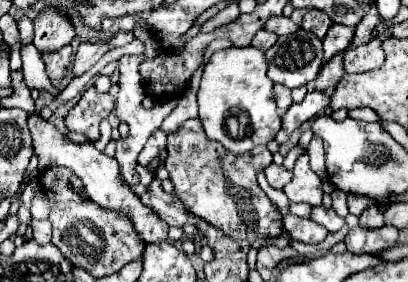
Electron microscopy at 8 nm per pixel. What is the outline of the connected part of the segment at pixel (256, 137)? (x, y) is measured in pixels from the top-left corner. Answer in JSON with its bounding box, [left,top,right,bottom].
[198,46,280,152]

